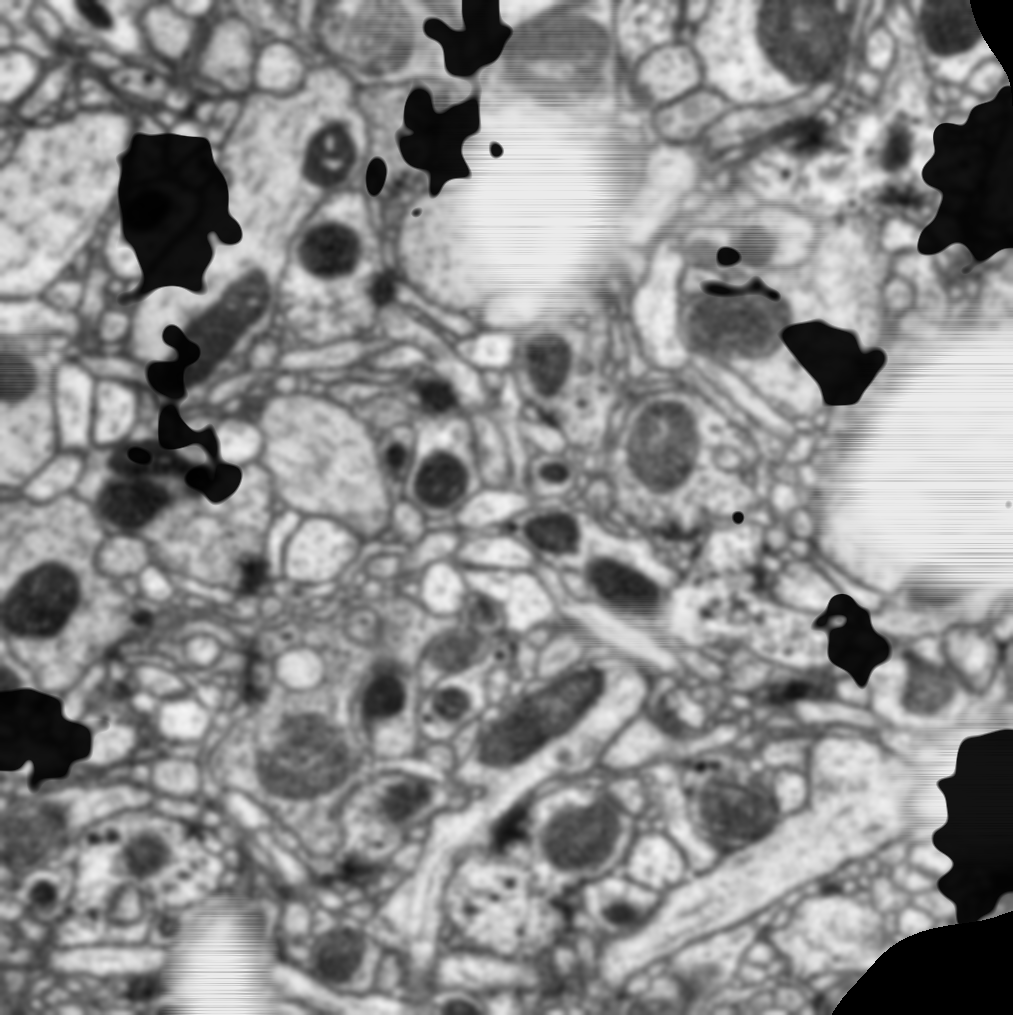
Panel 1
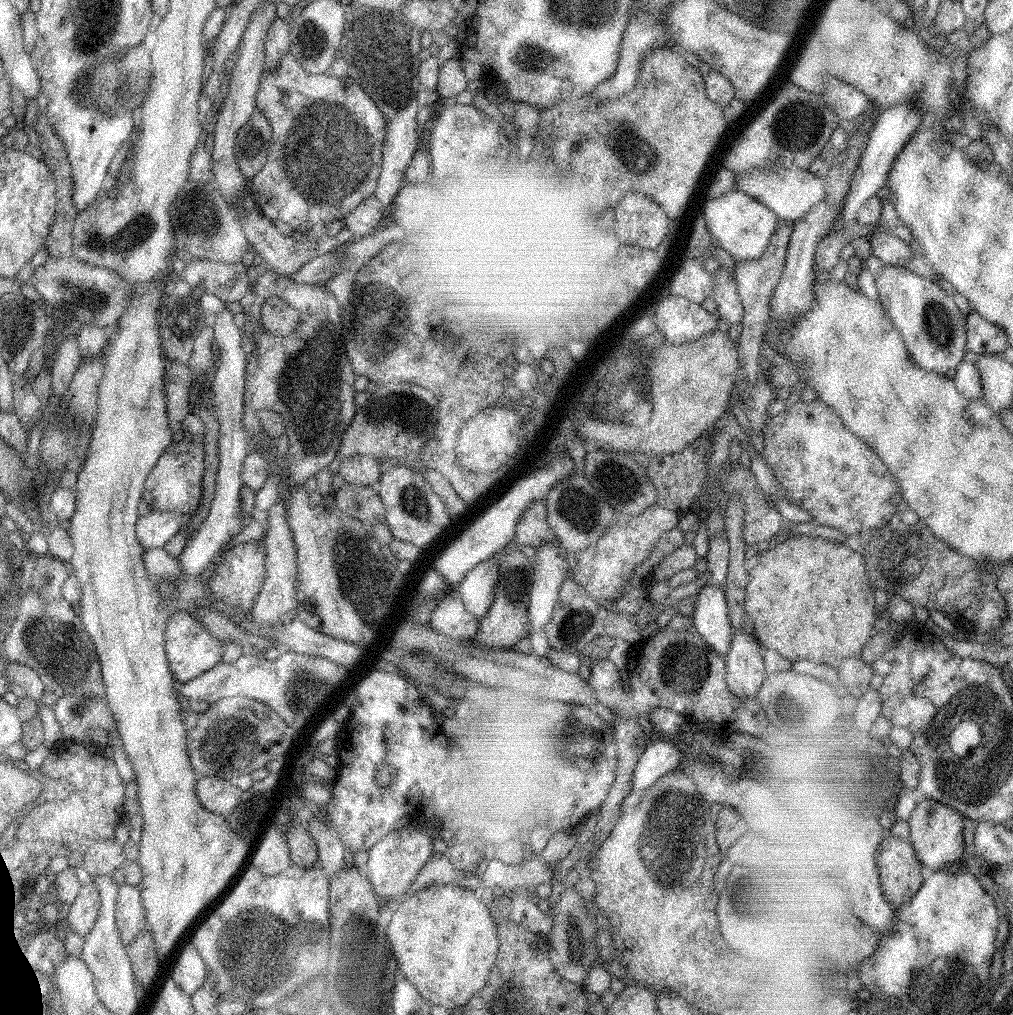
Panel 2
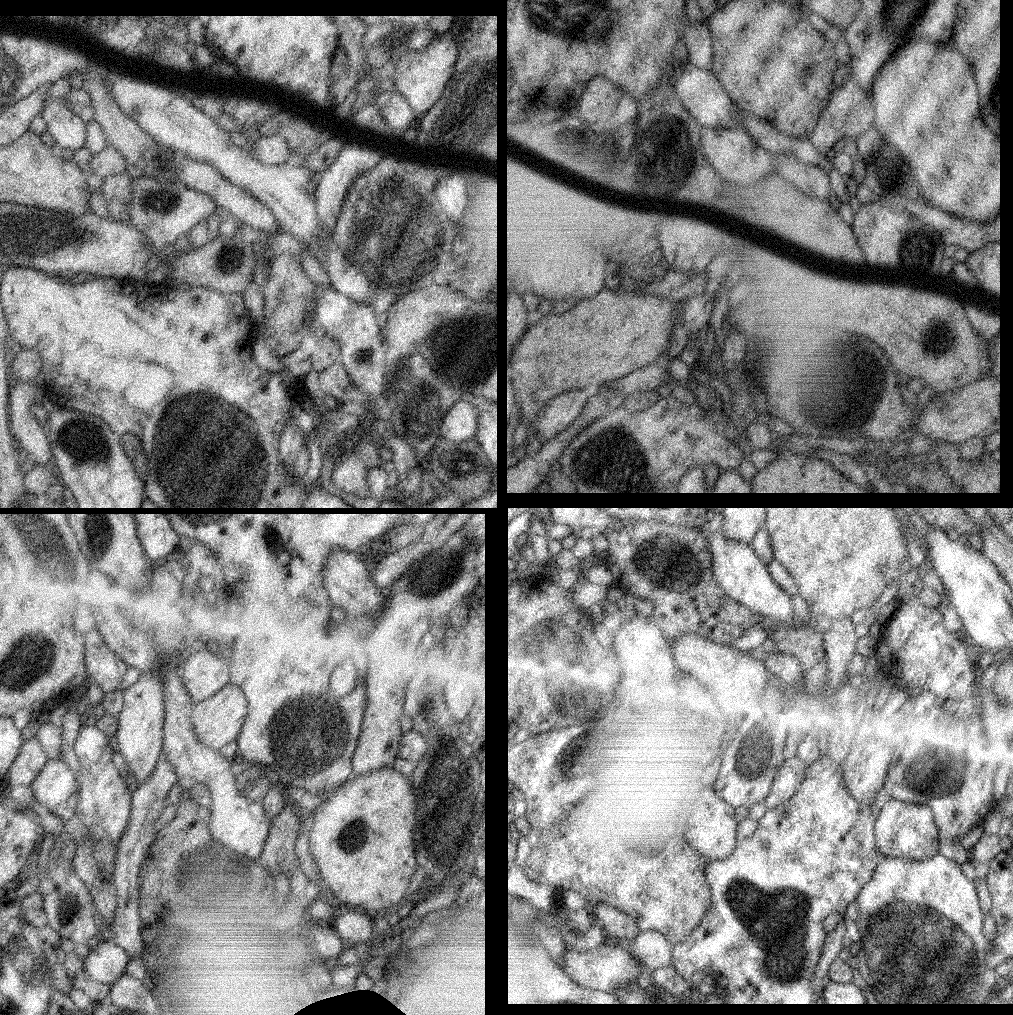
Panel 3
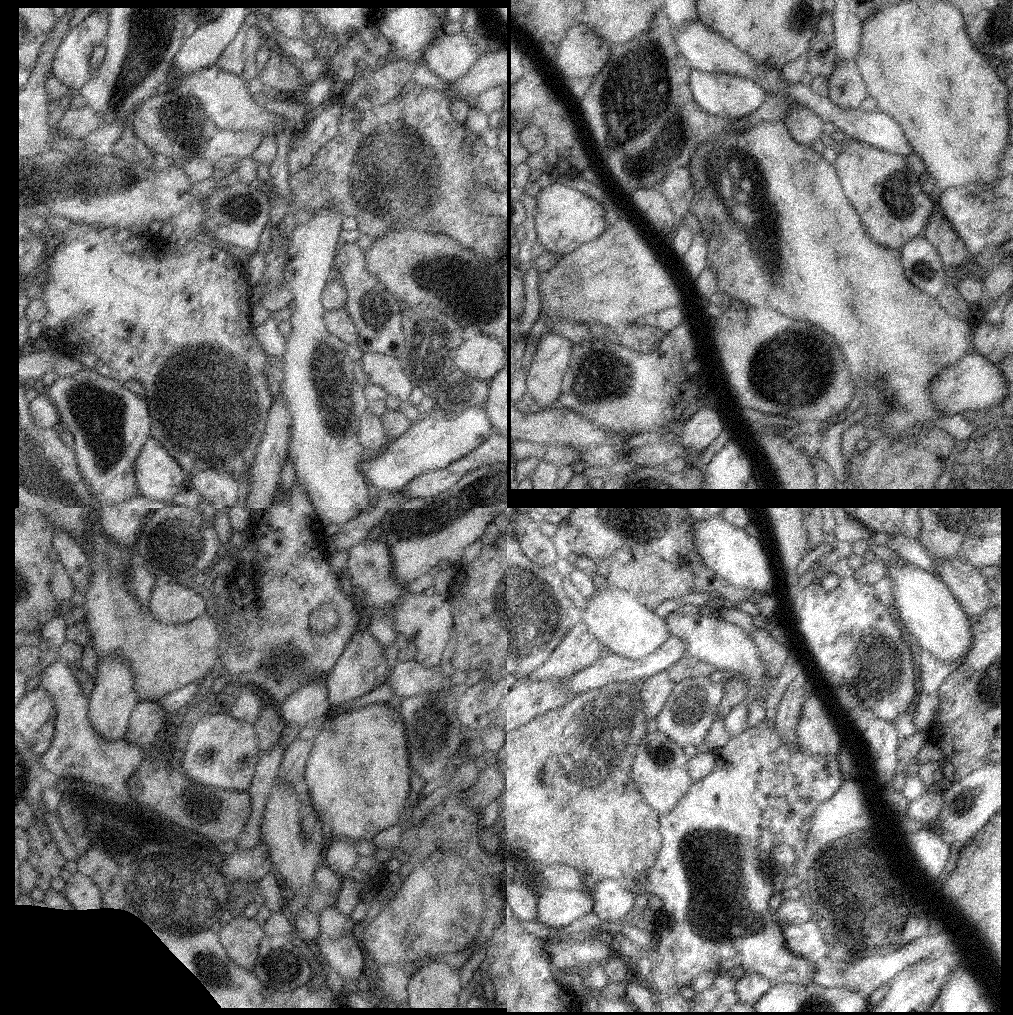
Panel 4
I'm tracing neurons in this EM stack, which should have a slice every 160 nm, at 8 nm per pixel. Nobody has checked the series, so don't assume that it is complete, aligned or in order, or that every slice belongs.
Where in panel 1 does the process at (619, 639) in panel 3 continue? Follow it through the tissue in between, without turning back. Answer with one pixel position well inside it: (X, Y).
(655, 310)

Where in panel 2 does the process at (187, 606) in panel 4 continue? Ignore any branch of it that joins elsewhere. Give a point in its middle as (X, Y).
(221, 797)

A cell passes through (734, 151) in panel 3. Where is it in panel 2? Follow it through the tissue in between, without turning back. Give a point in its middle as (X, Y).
(741, 225)

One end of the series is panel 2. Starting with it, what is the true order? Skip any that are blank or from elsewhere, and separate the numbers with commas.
2, 1, 4, 3

